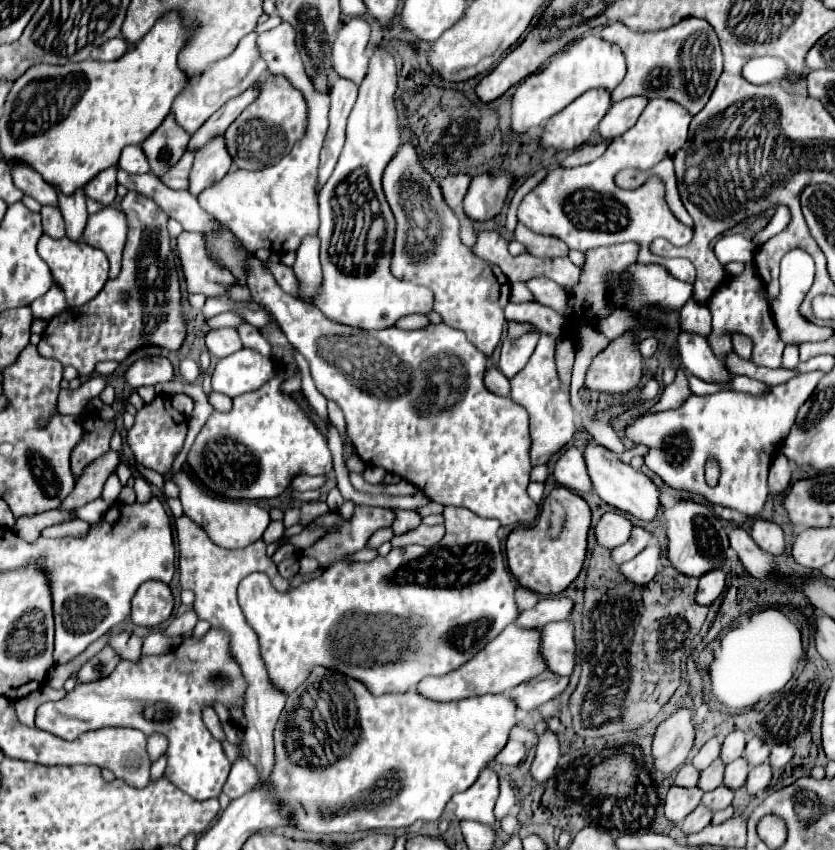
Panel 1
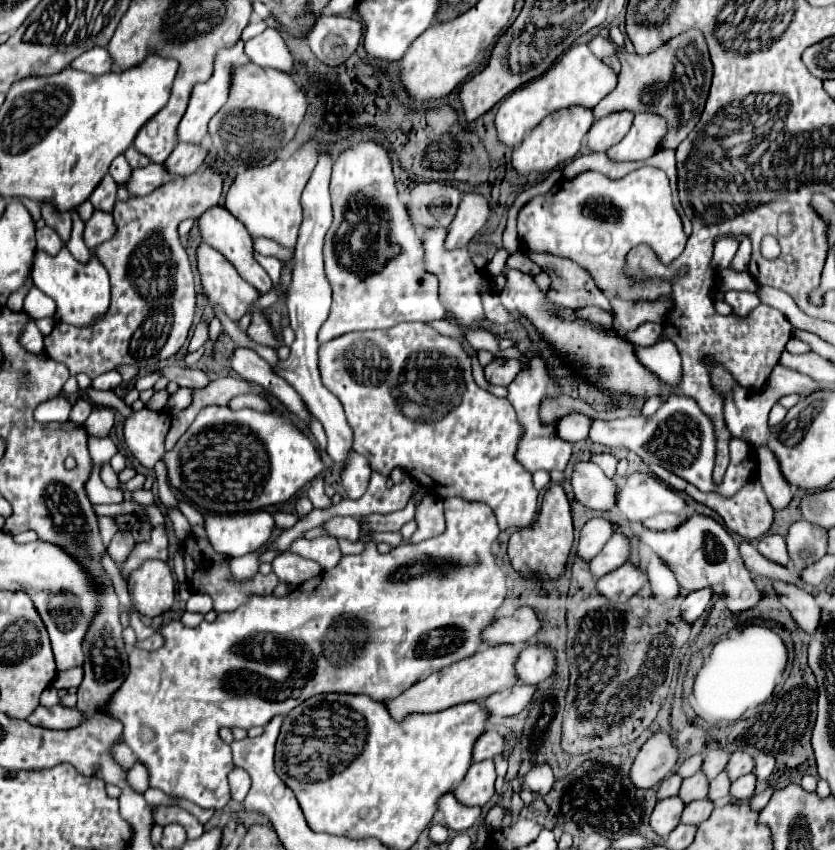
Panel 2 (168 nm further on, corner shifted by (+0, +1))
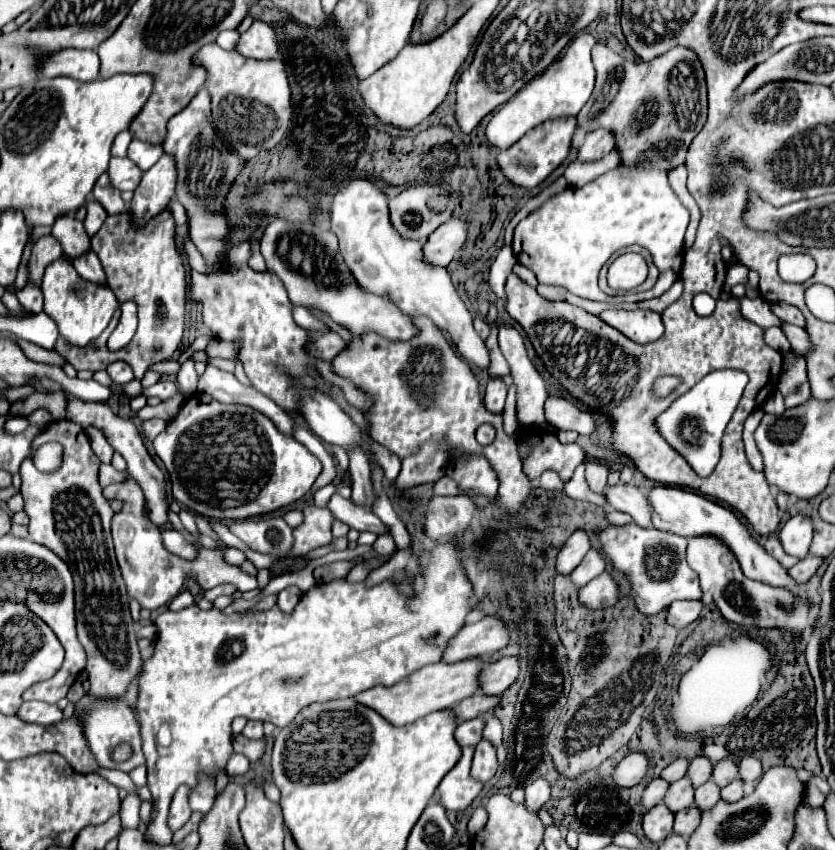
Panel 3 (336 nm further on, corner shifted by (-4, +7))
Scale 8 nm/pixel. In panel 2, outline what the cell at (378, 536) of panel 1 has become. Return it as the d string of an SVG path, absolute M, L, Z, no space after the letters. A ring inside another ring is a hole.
M338 539L339 548L342 555L349 555L349 554L359 554L362 553L365 544L362 541L357 543L351 543L346 539Z

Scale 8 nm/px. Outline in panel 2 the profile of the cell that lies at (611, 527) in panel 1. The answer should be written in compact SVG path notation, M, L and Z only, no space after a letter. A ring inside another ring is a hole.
M591 519L583 525L579 543L577 543L577 557L583 561L591 561L607 543L607 539L613 535L613 527L605 519Z

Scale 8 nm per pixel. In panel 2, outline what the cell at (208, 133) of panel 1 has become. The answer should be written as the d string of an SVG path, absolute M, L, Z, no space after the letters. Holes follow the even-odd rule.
M179 143L171 155L165 159L165 171L171 175L171 177L185 177L185 175L191 175L195 173L203 161L207 157L207 149L205 147L199 147L199 145L187 145L187 143Z

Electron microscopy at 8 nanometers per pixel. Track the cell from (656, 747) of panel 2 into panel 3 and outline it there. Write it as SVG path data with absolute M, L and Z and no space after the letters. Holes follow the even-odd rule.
M639 751L639 753L629 753L613 771L615 783L619 787L635 787L645 779L649 771L649 755Z

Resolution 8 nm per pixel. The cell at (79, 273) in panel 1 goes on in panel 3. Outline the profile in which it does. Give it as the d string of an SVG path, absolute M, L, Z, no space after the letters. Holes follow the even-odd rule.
M61 255L57 261L45 267L45 275L41 281L41 289L45 295L45 313L55 319L59 327L59 335L65 337L73 345L87 345L91 339L99 337L101 331L109 325L113 313L119 309L119 301L113 289L107 283L85 281L73 267L67 255Z

